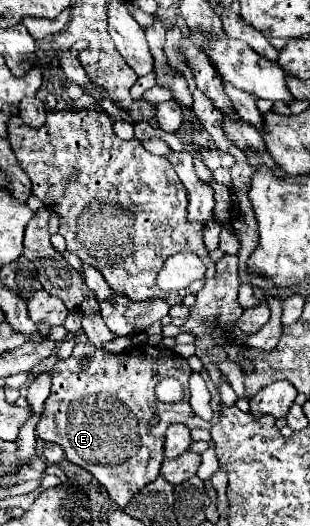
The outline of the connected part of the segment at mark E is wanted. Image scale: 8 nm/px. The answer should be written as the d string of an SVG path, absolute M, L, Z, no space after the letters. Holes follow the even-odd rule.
M77 343L73 347L71 357L65 361L57 361L51 369L53 387L51 387L51 395L45 401L43 415L41 415L39 427L35 427L35 433L45 441L61 445L71 463L87 469L107 489L109 497L119 507L125 507L135 493L139 493L147 483L151 483L151 479L157 479L159 467L163 461L163 439L169 425L185 423L189 429L195 429L195 427L211 429L211 421L203 421L201 417L197 417L189 405L187 385L189 385L191 373L193 373L191 367L181 355L161 345L155 347L145 343L139 347L131 347L123 353L109 353L103 349L91 349L91 343ZM85 355L91 357L91 363L87 369L79 369L79 359ZM165 377L175 377L183 381L183 387L185 387L183 401L159 403L155 399L155 385L159 383L159 379L165 379ZM153 413L159 415L157 427L149 427L149 419Z

